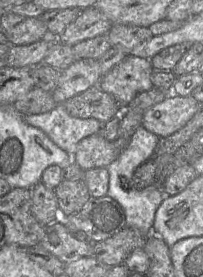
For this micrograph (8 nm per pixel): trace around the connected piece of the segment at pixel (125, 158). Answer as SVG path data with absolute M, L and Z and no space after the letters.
M140 126L133 134L128 145L108 167L109 188L107 195L116 200L123 208L126 216L126 226L139 231L147 238L153 231L156 211L165 199L161 186L148 186L144 189L135 189L132 185L132 176L135 170L148 159L153 157L160 138Z

